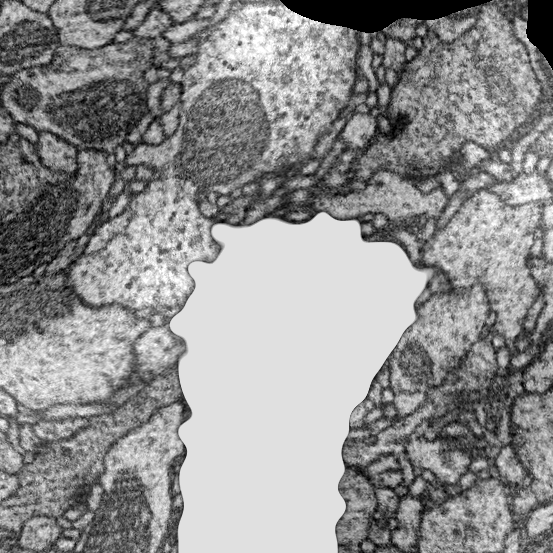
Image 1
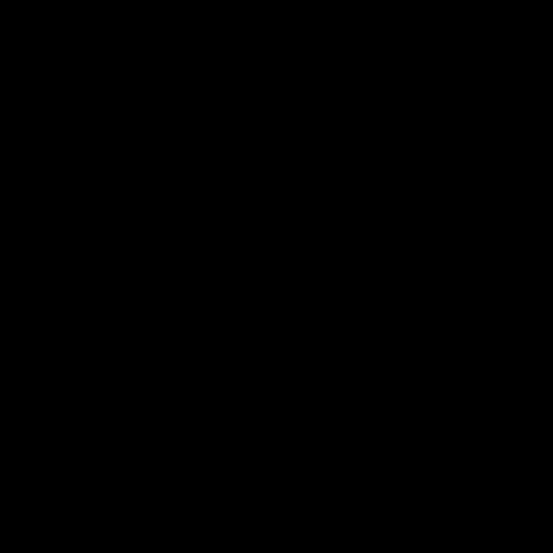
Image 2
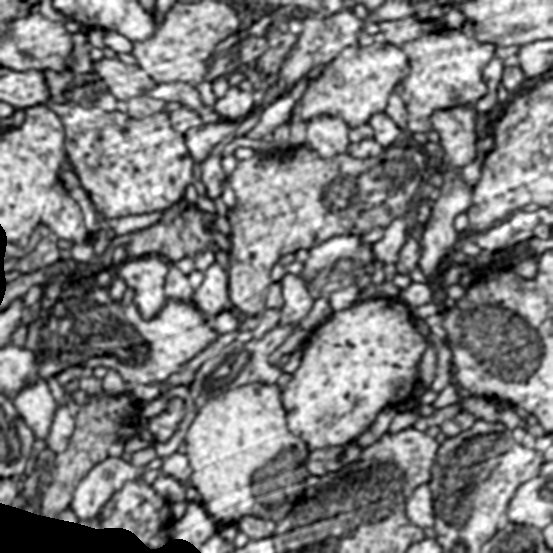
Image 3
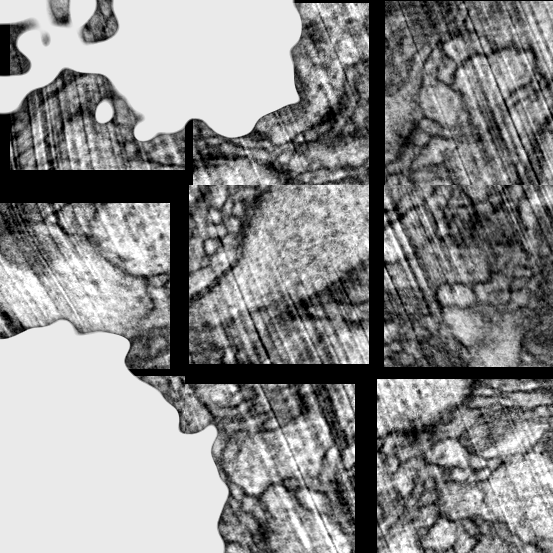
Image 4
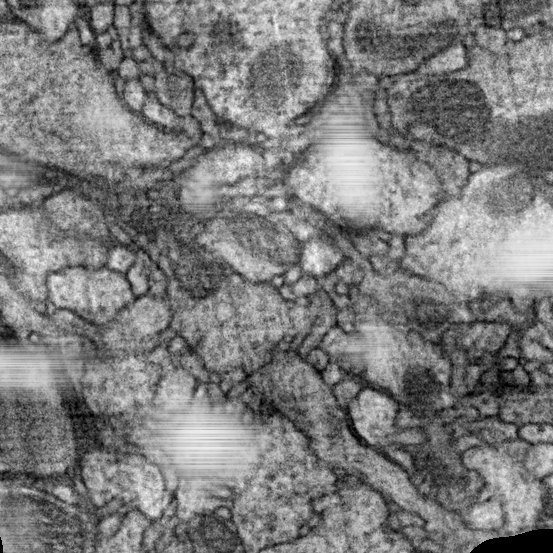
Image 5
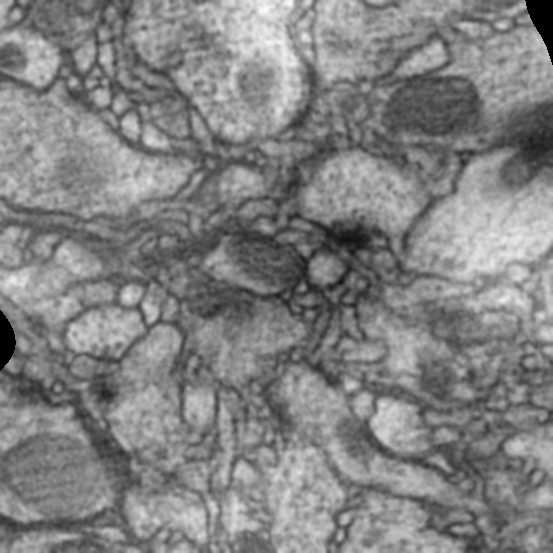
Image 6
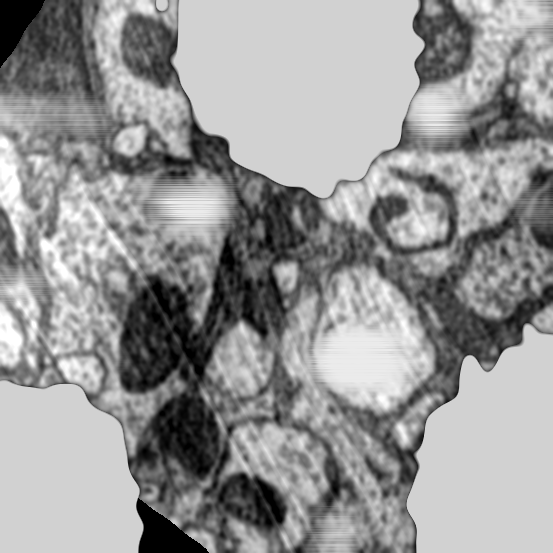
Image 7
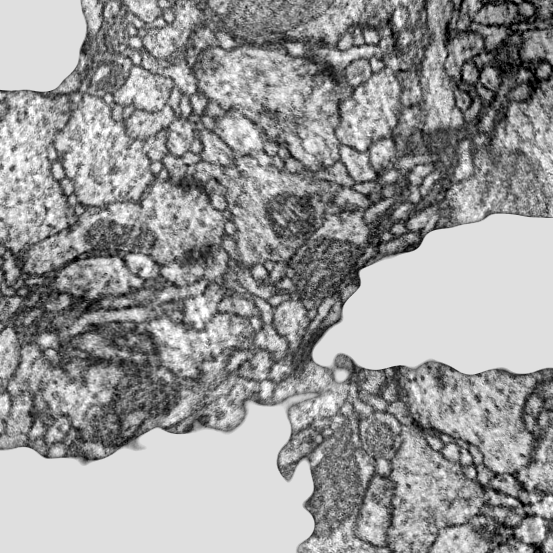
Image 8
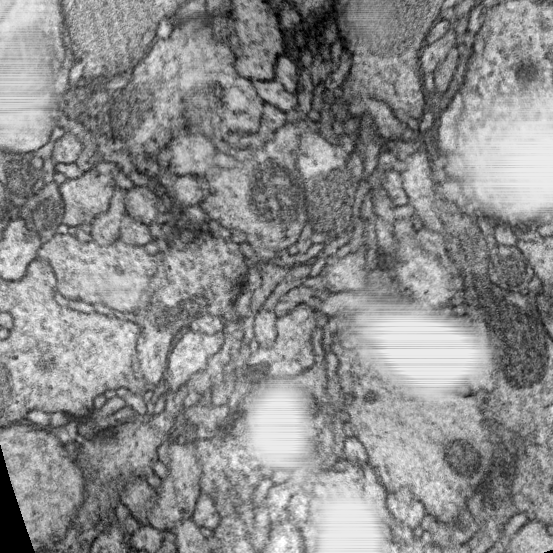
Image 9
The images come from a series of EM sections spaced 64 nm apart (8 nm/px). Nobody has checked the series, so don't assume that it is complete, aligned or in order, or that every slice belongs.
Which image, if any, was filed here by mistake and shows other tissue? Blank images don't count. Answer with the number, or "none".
7

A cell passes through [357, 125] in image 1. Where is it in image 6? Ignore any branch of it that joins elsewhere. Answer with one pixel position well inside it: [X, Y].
[130, 127]

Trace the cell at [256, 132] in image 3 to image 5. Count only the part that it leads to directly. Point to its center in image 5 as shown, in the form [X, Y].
[161, 355]

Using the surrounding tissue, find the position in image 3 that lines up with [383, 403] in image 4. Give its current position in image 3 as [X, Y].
[325, 378]

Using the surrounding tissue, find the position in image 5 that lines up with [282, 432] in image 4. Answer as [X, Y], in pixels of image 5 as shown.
[120, 459]

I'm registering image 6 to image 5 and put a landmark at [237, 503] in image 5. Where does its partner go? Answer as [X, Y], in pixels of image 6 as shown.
[272, 523]

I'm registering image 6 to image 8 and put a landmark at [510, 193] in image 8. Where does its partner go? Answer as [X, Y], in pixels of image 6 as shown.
[90, 178]

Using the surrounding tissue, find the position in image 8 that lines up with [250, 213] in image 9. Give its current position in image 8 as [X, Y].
[256, 208]

